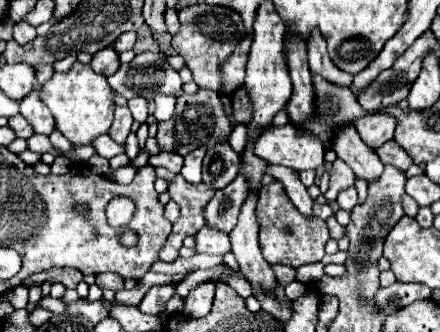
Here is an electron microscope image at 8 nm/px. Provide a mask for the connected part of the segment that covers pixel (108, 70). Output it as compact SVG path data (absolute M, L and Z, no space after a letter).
M104 48L100 52L94 54L92 58L92 70L96 74L102 74L102 76L112 76L112 72L116 72L120 68L120 60L118 60L118 52L114 48Z

